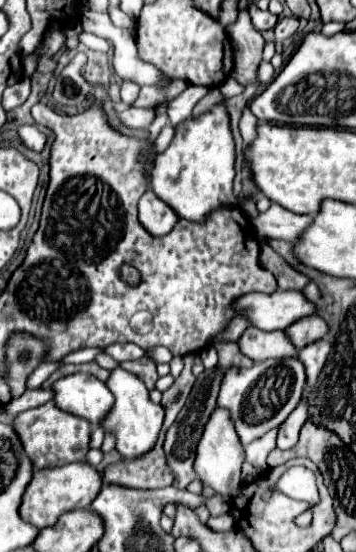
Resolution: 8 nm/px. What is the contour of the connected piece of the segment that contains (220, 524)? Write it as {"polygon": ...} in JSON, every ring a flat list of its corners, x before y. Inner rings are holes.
{"polygon":[[221,514,221,516,211,516,207,522,207,528,215,530,215,532,227,532,227,530,233,530,233,518,229,514]]}

